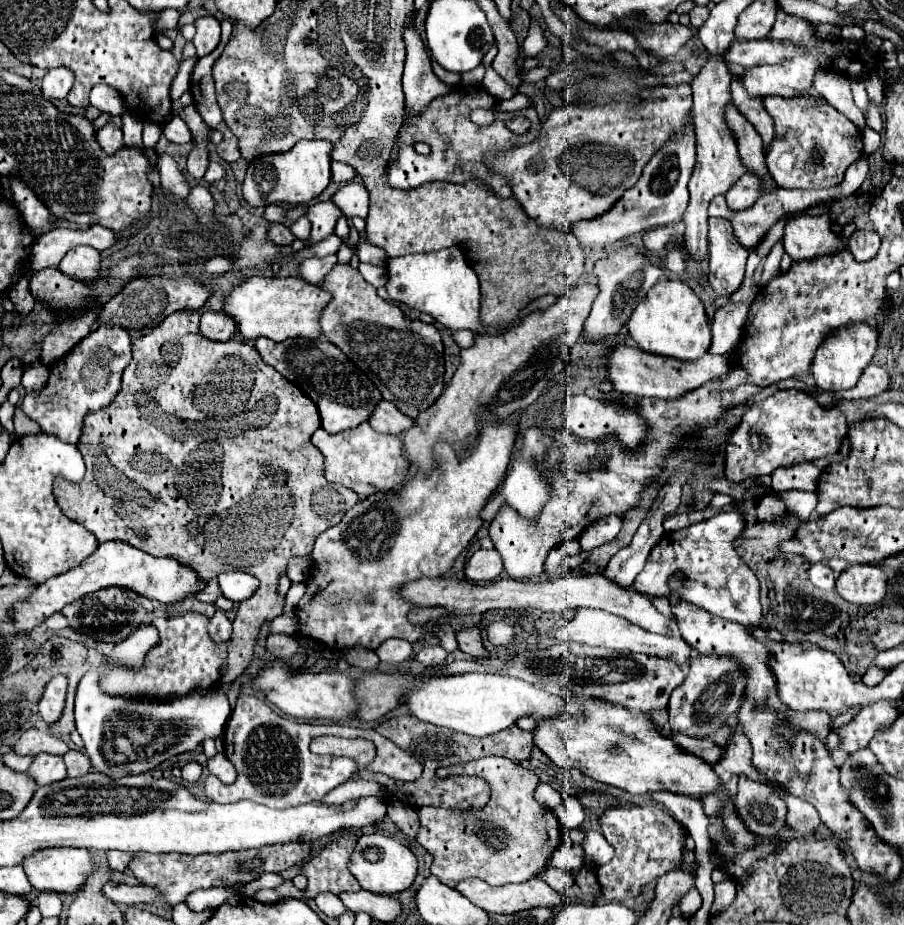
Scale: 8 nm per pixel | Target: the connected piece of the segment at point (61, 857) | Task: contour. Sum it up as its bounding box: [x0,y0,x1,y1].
[22,848,96,894]

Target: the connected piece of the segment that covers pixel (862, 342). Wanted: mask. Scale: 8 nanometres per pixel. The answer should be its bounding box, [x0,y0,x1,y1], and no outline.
[812,324,878,390]

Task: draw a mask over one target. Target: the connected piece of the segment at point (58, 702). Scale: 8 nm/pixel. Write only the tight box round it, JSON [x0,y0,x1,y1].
[38,674,68,724]

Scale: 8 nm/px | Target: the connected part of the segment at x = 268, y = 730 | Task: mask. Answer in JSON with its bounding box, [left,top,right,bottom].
[204,696,422,808]

